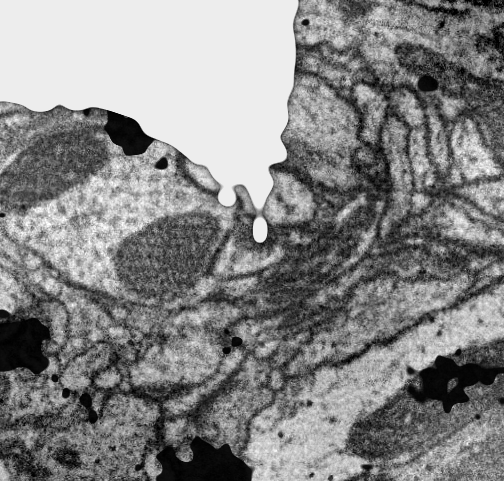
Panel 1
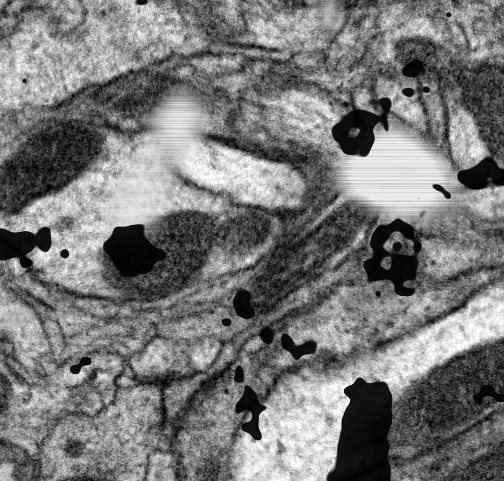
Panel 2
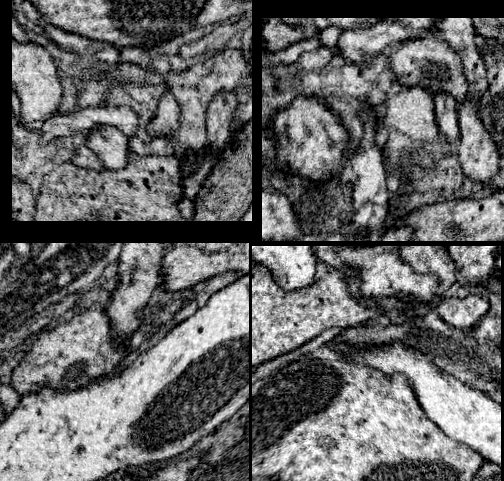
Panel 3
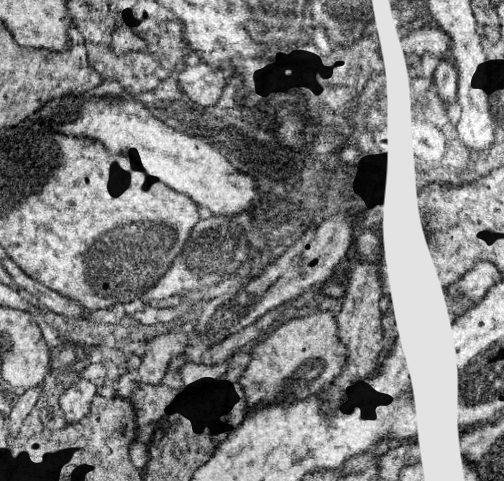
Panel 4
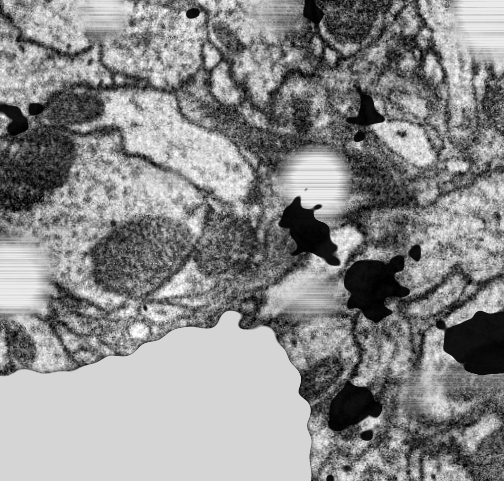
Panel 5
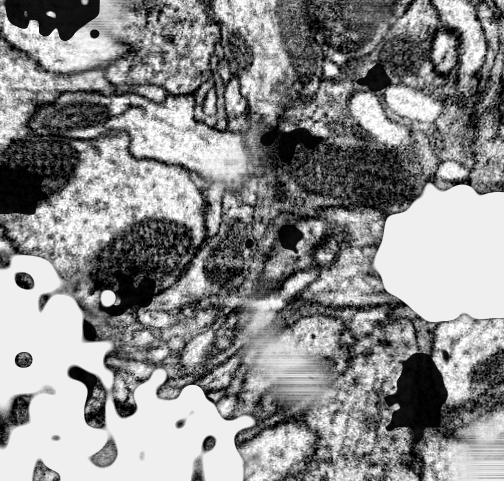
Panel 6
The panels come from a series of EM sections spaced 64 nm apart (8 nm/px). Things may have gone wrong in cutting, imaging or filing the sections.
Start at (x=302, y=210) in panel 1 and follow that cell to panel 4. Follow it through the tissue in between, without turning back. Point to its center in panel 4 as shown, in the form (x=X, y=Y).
(x=191, y=166)

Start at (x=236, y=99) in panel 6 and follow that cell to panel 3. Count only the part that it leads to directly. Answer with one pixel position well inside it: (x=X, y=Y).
(x=462, y=313)

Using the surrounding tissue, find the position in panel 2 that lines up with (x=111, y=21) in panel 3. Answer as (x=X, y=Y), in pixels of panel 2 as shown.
(x=98, y=278)

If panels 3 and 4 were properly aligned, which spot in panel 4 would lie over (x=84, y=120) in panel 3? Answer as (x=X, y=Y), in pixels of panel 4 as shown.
(x=63, y=379)

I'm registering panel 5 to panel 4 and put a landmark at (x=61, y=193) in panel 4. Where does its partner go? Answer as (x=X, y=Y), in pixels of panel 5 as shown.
(x=82, y=189)

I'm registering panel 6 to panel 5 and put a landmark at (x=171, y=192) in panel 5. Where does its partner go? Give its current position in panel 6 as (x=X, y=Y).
(x=181, y=191)

